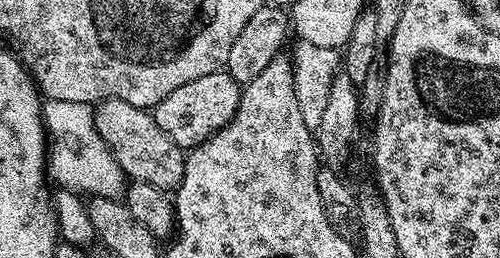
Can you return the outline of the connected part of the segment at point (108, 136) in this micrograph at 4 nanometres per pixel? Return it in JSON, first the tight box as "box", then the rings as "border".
{"box":[94,98,185,192],"border":[[[119,98],[103,99],[94,111],[97,131],[131,181],[152,184],[167,192],[178,188],[184,174],[185,151],[156,124],[151,111]]]}

